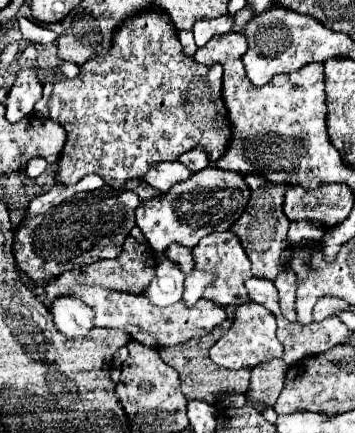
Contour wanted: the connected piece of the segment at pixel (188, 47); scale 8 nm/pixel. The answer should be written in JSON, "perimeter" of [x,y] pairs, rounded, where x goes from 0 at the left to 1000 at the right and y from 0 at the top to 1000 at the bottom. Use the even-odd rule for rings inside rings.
{"perimeter":[[[501,72],[501,90],[507,90],[507,99],[513,99],[513,118],[518,118],[518,127],[541,132],[546,118],[552,118],[552,104],[546,104],[546,85],[541,85],[541,76],[530,76],[530,72]]]}

